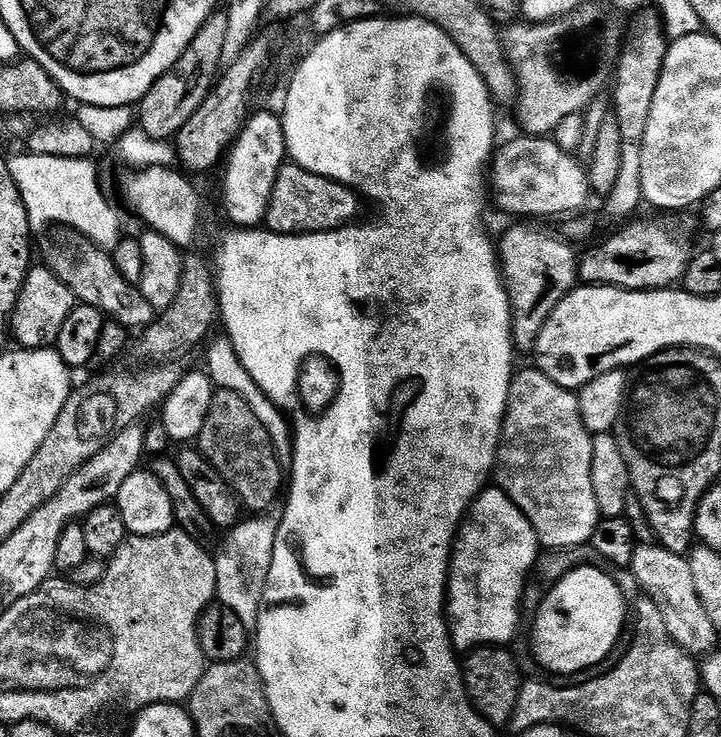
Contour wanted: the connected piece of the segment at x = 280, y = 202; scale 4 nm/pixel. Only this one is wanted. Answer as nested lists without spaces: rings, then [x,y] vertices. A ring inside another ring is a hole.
[[[296,162],[285,163],[276,179],[272,199],[268,206],[266,224],[271,231],[282,236],[295,236],[309,232],[335,232],[353,223],[360,212],[357,189],[350,188],[327,174],[312,172]]]

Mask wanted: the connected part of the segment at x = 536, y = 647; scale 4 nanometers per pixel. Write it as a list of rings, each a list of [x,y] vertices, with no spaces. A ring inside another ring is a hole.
[[[576,568],[566,573],[541,602],[536,612],[536,629],[532,632],[532,648],[537,658],[552,672],[584,672],[602,663],[615,650],[627,624],[628,600],[619,582],[600,568]]]

